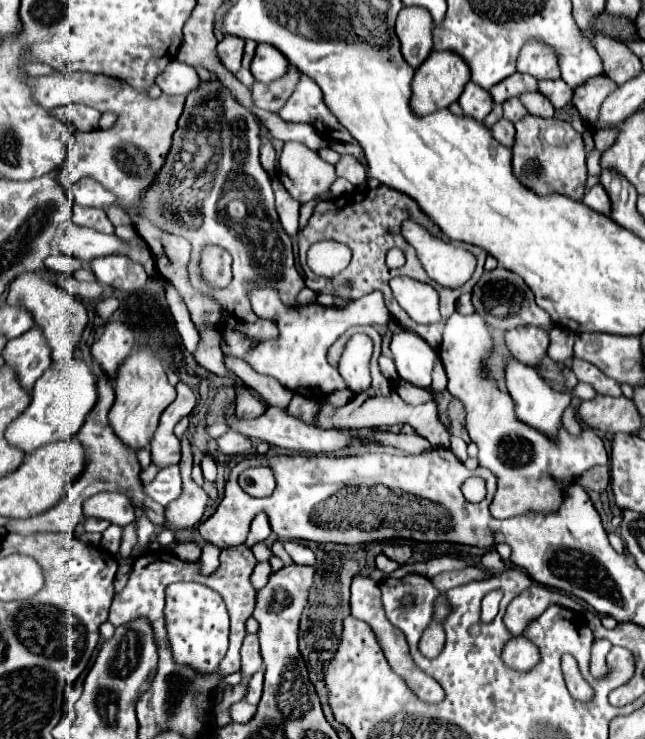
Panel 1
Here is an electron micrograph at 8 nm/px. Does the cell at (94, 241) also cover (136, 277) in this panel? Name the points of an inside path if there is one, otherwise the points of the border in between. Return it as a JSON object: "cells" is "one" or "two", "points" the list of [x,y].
{"cells":"two","points":[[89,265],[89,263],[92,262],[93,259],[105,258],[107,255],[124,255],[128,258],[131,258],[134,262],[140,263],[146,270]]}

